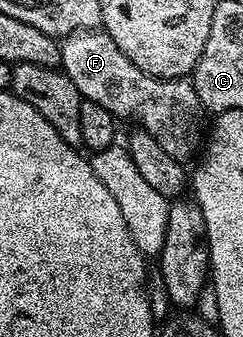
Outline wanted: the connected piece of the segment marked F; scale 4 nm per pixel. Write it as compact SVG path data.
M101 29L66 36L61 43L61 69L75 82L82 98L102 105L118 120L137 122L134 124L151 133L178 162L185 163L198 154L203 141L203 108L190 80L157 79L143 73Z

